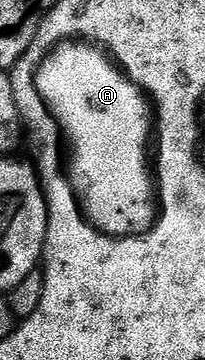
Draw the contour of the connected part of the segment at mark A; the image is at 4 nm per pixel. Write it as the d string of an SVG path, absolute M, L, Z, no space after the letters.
M64 42L56 46L43 59L35 85L47 103L47 109L55 115L66 147L67 144L71 147L69 179L87 219L109 236L134 236L146 232L157 219L157 184L149 159L153 105L147 93L138 88L102 48L86 42Z

